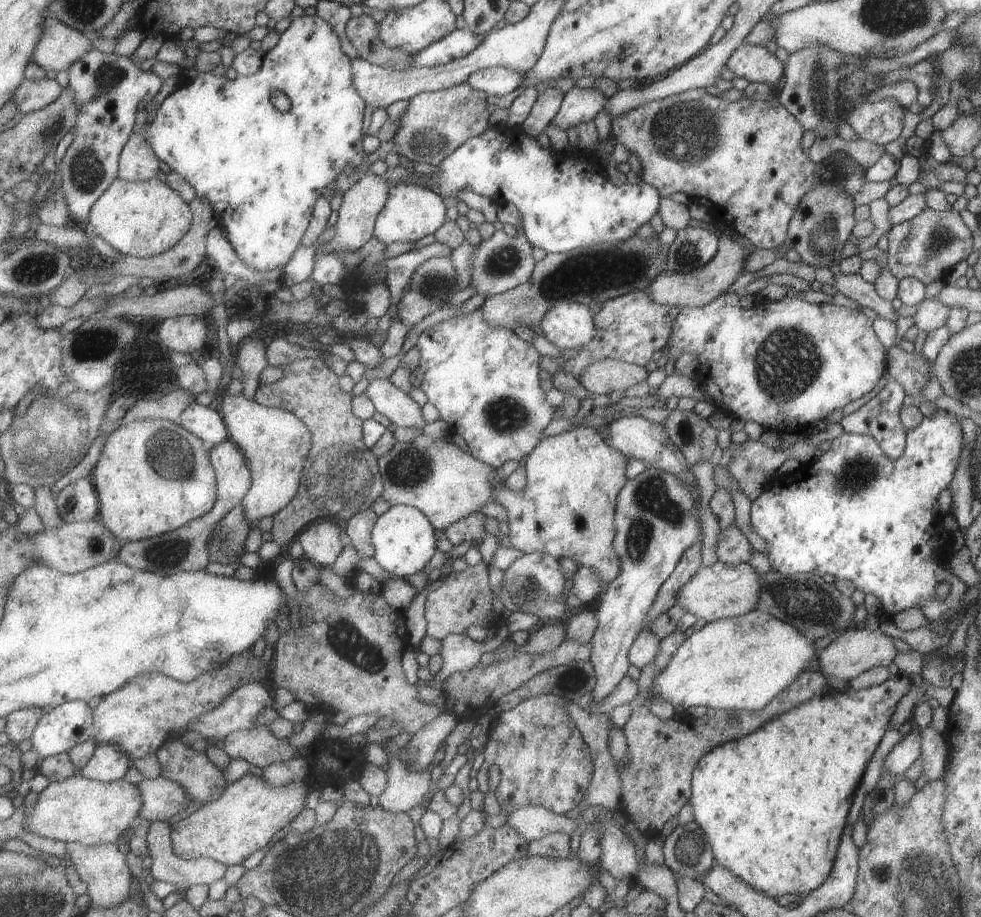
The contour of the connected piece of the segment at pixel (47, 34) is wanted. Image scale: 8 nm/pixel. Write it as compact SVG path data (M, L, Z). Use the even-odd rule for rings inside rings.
M50 14L45 20L44 34L32 61L46 67L46 70L68 71L77 60L93 49L92 42L78 29Z

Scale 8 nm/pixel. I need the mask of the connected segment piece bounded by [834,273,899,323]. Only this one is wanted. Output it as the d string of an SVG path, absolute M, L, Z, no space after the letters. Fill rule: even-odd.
M860 273L853 275L840 274L835 276L834 286L852 300L858 302L862 308L870 308L876 312L878 317L895 322L898 320L896 309L890 301L884 300L875 289L875 286L860 276Z

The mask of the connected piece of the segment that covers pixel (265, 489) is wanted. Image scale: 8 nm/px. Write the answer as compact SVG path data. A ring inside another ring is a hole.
M244 391L238 396L225 394L220 410L229 424L231 439L245 452L253 470L253 487L243 503L252 534L258 536L262 520L266 516L275 517L288 508L299 493L304 469L313 449L313 432L297 414L280 407L261 405L250 400Z

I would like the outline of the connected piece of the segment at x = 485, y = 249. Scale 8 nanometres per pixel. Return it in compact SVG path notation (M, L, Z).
M504 229L497 230L489 239L481 242L482 246L474 258L472 286L482 294L493 297L515 289L522 283L527 283L537 269L538 261L534 258L534 245L527 233L520 231L515 237L510 236Z

